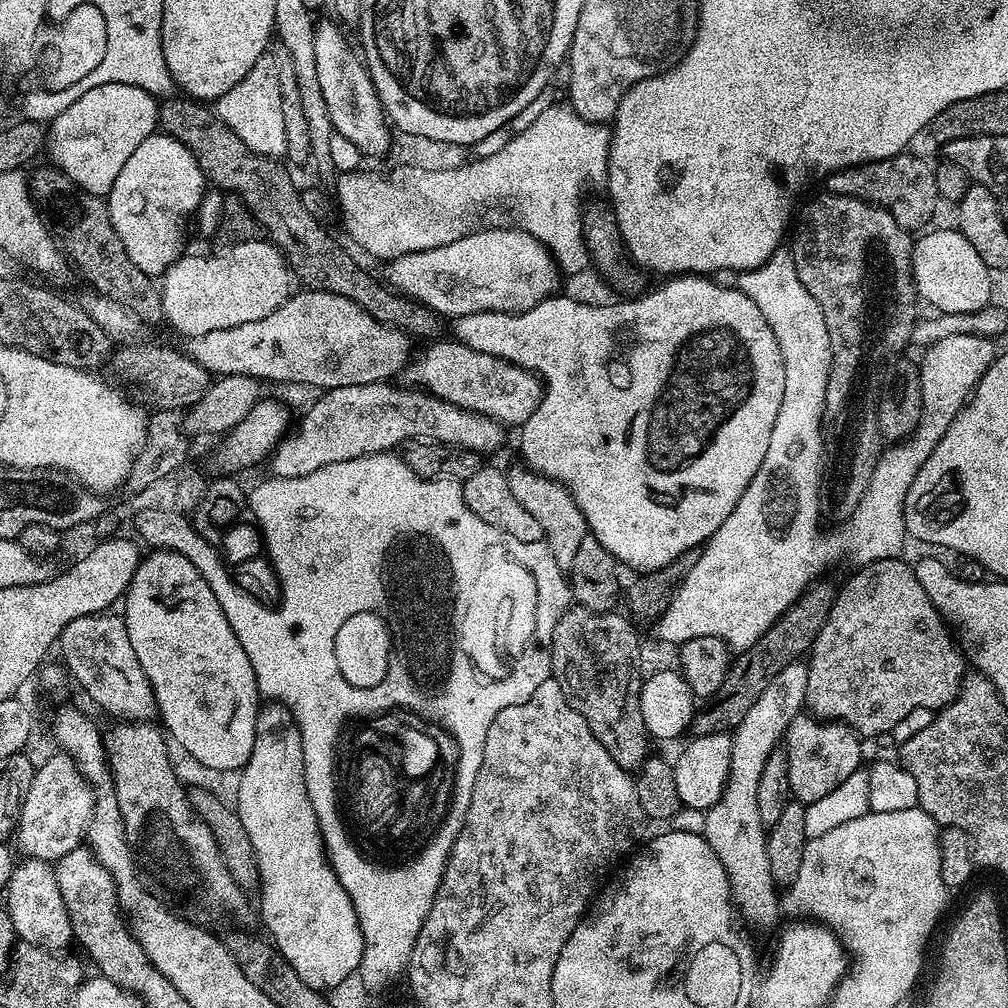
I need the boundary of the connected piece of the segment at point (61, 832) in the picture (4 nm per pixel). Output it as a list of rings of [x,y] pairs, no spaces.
[[[55,755],[37,767],[34,782],[30,782],[30,790],[26,790],[20,823],[14,833],[14,840],[20,843],[23,855],[29,860],[55,862],[70,854],[70,850],[81,847],[96,805],[93,789],[80,775],[72,758]]]

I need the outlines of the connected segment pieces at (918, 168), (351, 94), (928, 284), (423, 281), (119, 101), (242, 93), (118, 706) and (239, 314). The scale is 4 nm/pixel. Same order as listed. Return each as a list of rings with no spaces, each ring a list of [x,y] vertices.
[[[901,154],[891,156],[878,162],[859,164],[853,168],[844,168],[840,172],[833,172],[827,177],[827,191],[833,196],[858,198],[867,204],[878,206],[898,222],[898,226],[909,230],[924,230],[931,225],[931,216],[934,206],[937,205],[940,195],[938,186],[934,182],[935,167],[927,164],[920,156]]]
[[[321,19],[316,25],[314,66],[318,66],[318,86],[322,86],[322,98],[326,98],[326,110],[330,114],[335,135],[354,142],[354,146],[358,146],[365,157],[384,156],[388,150],[390,152],[390,124],[380,105],[372,75],[357,49],[352,49],[344,41],[345,29],[339,23],[329,20]]]
[[[933,230],[923,233],[913,243],[912,277],[917,297],[938,311],[956,316],[972,314],[990,303],[990,271],[978,252],[957,230]]]
[[[488,226],[488,236],[477,236],[472,230],[446,246],[407,252],[387,261],[387,287],[425,304],[444,318],[475,312],[530,310],[559,289],[556,287],[562,273],[544,245],[527,232],[513,228]]]
[[[110,82],[102,86],[94,86],[94,90],[86,90],[78,102],[70,102],[66,110],[59,112],[46,128],[46,152],[52,155],[51,163],[64,172],[82,190],[95,196],[107,197],[114,186],[114,178],[118,178],[122,166],[126,166],[126,158],[146,142],[158,128],[158,100],[146,90],[129,84]]]
[[[265,54],[258,58],[258,62],[246,74],[238,86],[226,90],[214,101],[216,117],[242,142],[246,144],[251,152],[257,156],[271,156],[273,158],[283,157],[286,153],[286,126],[282,126],[282,94],[278,94],[278,74],[272,72],[271,55]]]
[[[101,614],[75,618],[61,631],[60,656],[67,675],[84,687],[84,692],[112,718],[126,722],[148,722],[157,715],[154,690],[130,646],[130,634],[119,615]]]
[[[257,238],[250,242],[233,244],[231,245],[230,252],[232,252],[232,256],[212,256],[209,260],[204,256],[192,256],[189,258],[188,264],[186,262],[187,259],[181,258],[177,260],[175,264],[169,266],[168,271],[164,273],[162,283],[159,285],[160,298],[162,300],[162,306],[164,307],[164,318],[169,325],[172,323],[173,326],[181,332],[181,337],[187,338],[189,336],[210,334],[210,332],[214,330],[226,330],[227,328],[233,328],[234,326],[242,326],[242,322],[258,322],[258,318],[266,318],[266,314],[273,312],[283,300],[288,299],[290,295],[290,289],[288,289],[290,269],[287,260],[284,258],[284,253],[272,243],[271,239]]]

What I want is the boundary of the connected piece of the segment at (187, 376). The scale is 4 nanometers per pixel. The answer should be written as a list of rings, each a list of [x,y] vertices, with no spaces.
[[[148,344],[145,348],[136,348],[140,346],[124,346],[115,353],[114,361],[120,367],[120,372],[128,380],[137,380],[144,387],[144,392],[148,395],[148,400],[156,410],[187,410],[206,394],[206,390],[213,384],[213,377],[198,362],[189,358],[188,353],[183,350],[175,352],[172,348],[155,348],[154,345]]]

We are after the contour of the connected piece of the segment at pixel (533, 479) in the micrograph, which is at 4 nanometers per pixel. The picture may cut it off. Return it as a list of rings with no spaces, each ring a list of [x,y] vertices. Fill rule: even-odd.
[[[527,466],[519,467],[507,469],[510,490],[514,493],[514,498],[518,498],[518,502],[522,502],[522,506],[526,506],[526,510],[530,510],[534,518],[538,518],[538,523],[544,531],[543,543],[548,545],[550,554],[554,554],[554,562],[558,562],[558,566],[566,570],[574,562],[582,538],[590,534],[586,518],[582,510],[578,510],[578,502],[574,502],[574,498],[557,480],[541,476]]]

